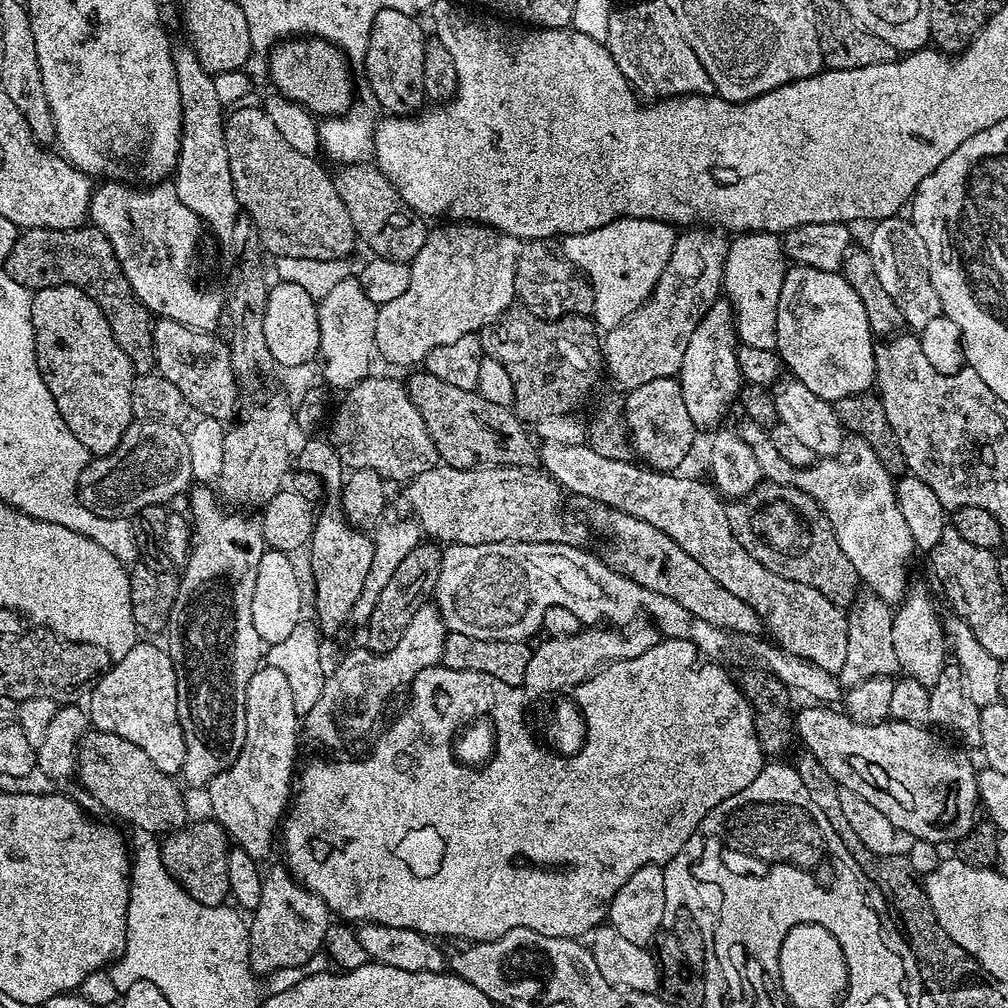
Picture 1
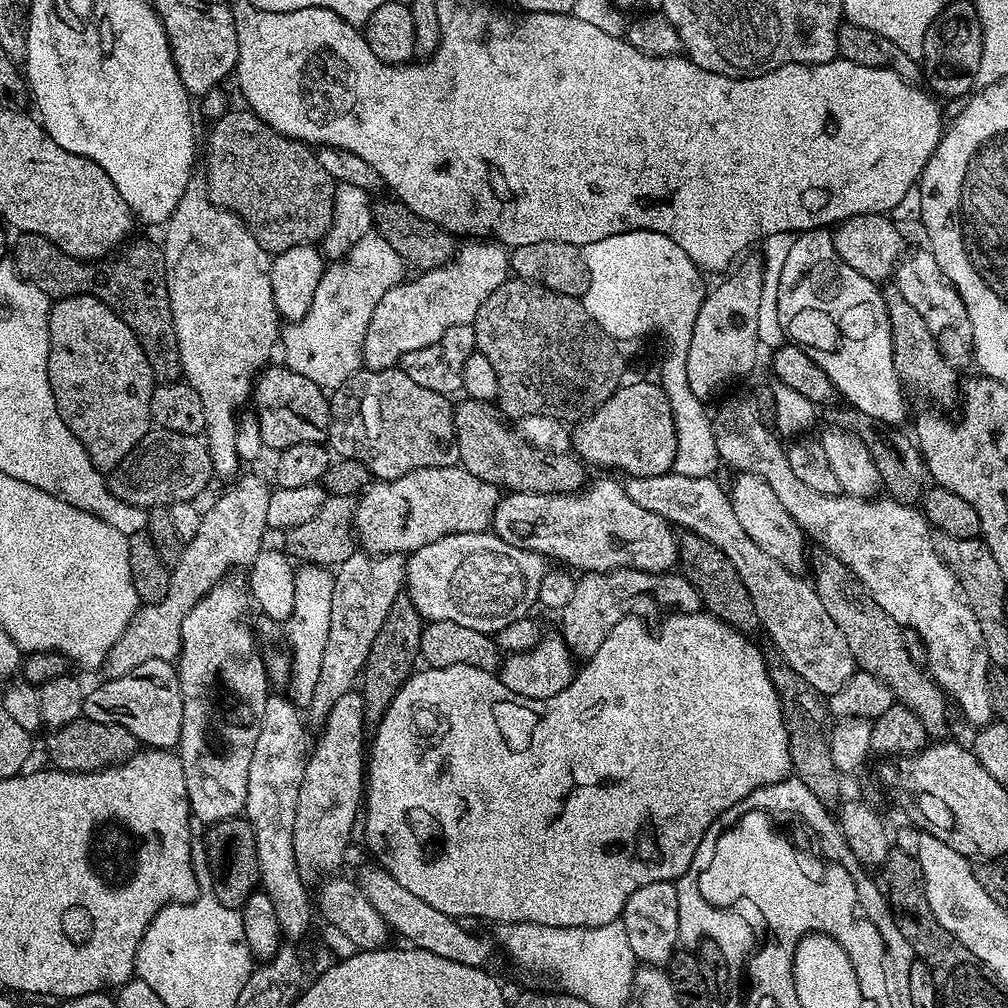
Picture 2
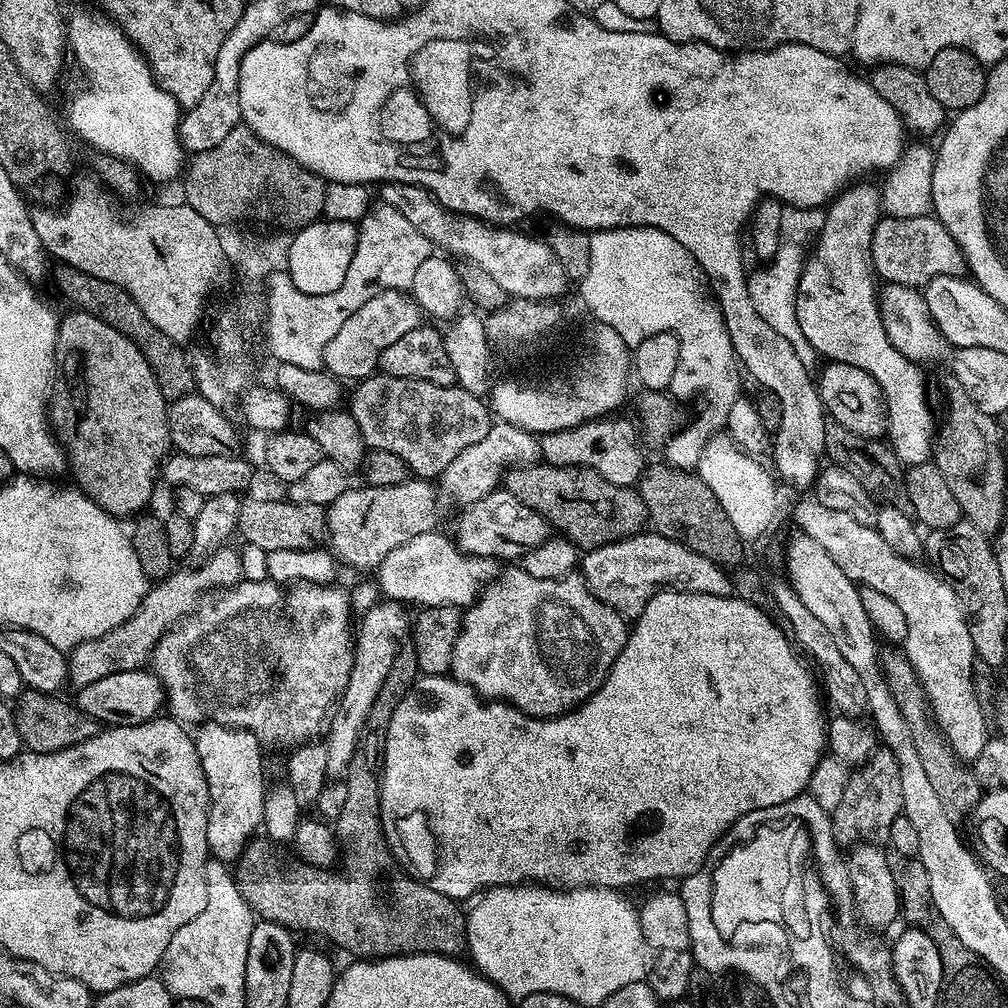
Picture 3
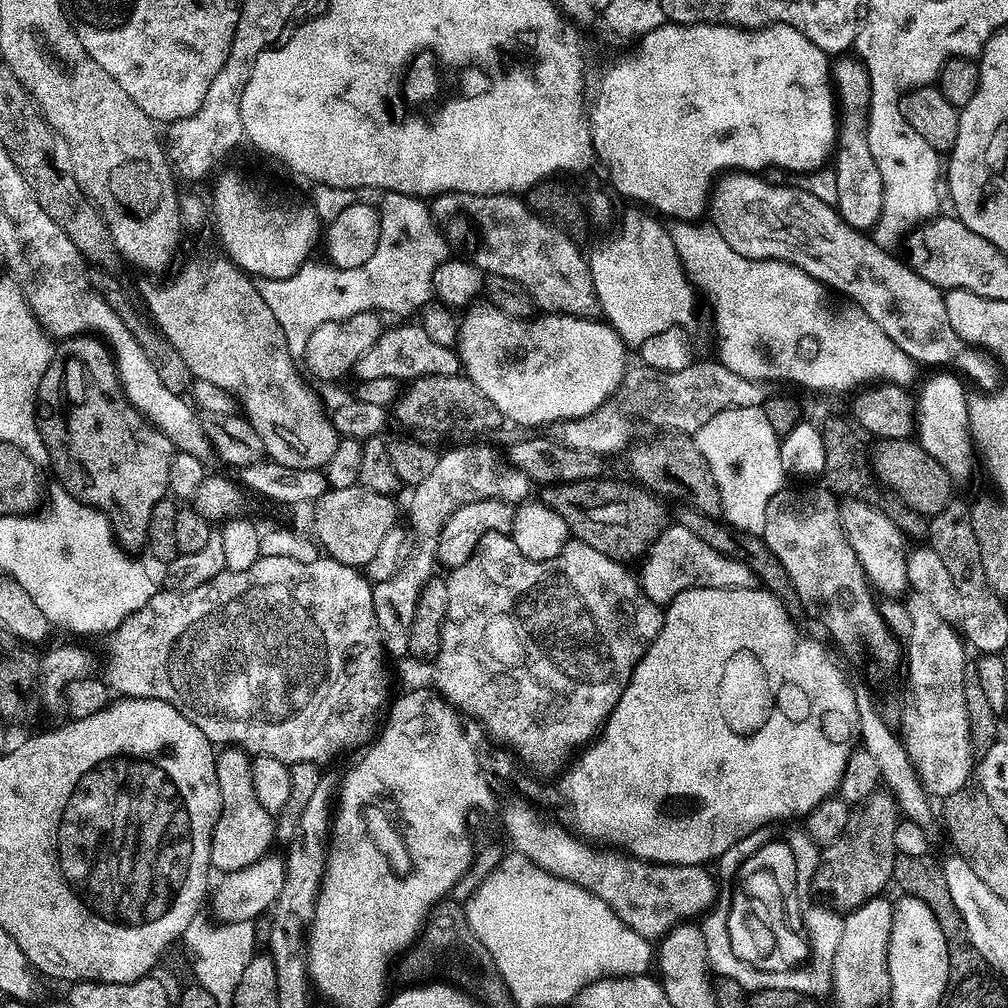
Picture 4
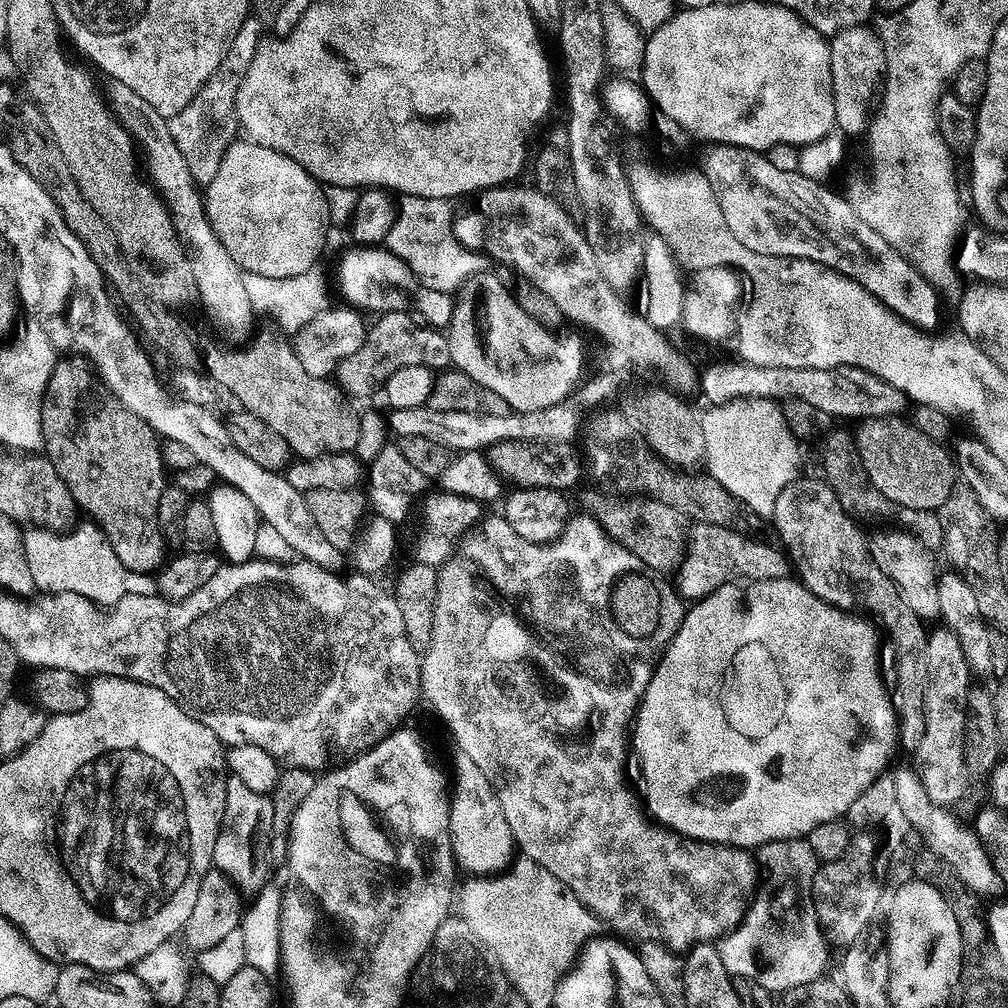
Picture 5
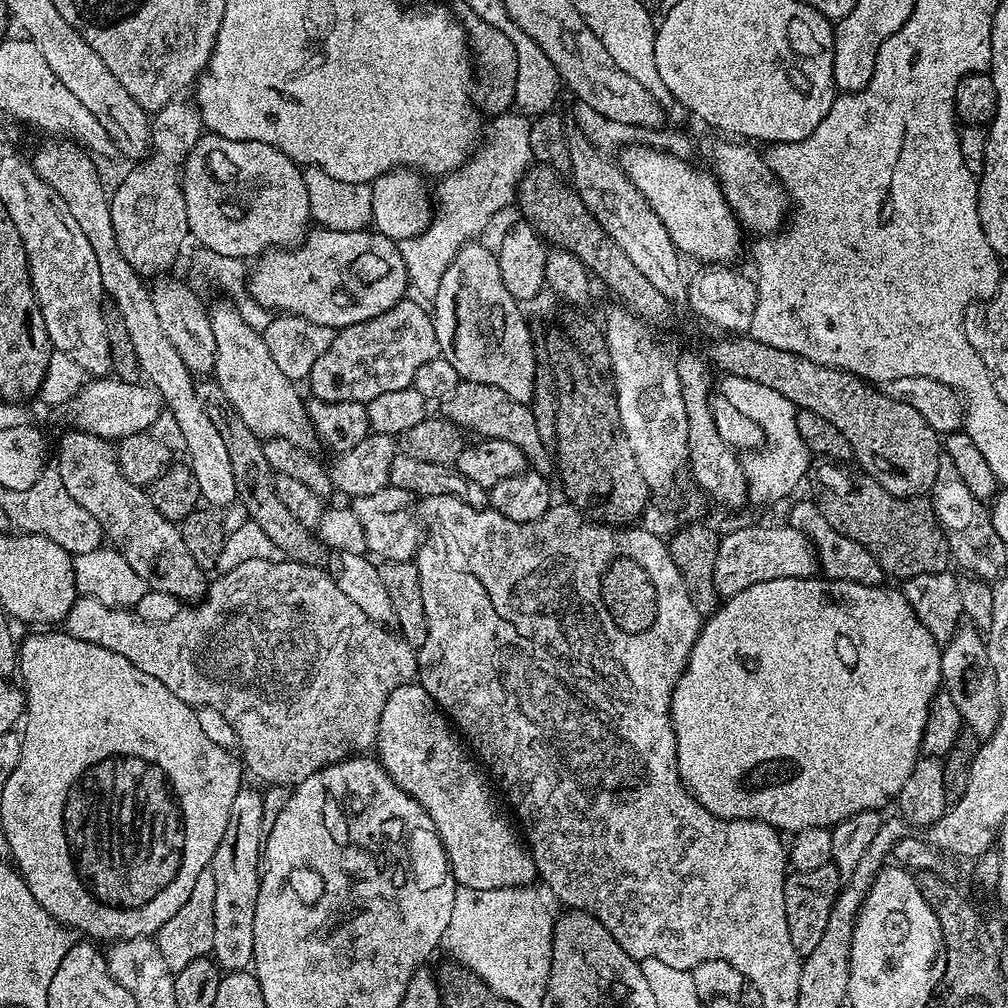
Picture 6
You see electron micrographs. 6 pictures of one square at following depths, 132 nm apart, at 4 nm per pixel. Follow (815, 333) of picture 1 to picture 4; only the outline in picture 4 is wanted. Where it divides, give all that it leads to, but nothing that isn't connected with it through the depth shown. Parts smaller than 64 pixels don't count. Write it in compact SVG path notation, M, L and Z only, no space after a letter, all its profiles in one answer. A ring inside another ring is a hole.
M848 58L837 59L840 61L837 64L835 61L830 68L830 74L838 91L839 103L843 107L846 106L846 112L851 119L845 132L843 129L839 133L838 147L834 152L834 169L838 186L838 202L835 209L839 212L841 220L844 220L849 227L857 230L867 230L866 228L872 230L875 229L882 214L884 187L882 186L882 174L878 174L878 162L874 154L870 154L864 121L868 114L868 103L872 100L870 78L859 59L844 59ZM948 370L937 372L940 373L921 386L920 397L915 397L914 436L922 450L938 461L953 481L960 482L972 472L974 439L970 431L970 399L964 393L965 381L959 375L951 376Z

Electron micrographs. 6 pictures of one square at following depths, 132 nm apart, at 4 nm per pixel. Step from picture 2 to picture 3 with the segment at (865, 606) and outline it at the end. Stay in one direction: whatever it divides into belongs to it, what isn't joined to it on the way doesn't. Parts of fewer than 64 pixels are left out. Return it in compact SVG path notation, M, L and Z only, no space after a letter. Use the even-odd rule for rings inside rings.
M885 646L879 649L880 669L884 672L886 686L890 688L890 694L894 696L894 702L898 704L898 710L902 710L902 718L906 718L906 726L910 726L910 734L914 737L914 746L918 750L918 759L933 784L934 790L938 790L938 798L942 798L942 806L953 814L959 814L971 809L980 801L982 785L975 771L965 761L960 759L959 753L953 748L945 732L934 719L932 706L928 701L928 694L914 666L908 661L908 657L896 646Z

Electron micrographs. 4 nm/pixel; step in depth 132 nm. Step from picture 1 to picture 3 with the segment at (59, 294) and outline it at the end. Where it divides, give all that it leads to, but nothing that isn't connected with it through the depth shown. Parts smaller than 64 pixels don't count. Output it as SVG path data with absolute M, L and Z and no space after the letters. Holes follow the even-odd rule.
M68 310L65 316L59 317L56 326L56 374L50 389L50 403L48 405L50 427L67 455L70 476L72 472L73 478L76 479L73 480L75 487L87 494L99 508L106 510L111 516L125 518L124 516L130 516L136 511L139 513L144 510L142 508L151 498L152 483L158 480L158 467L161 465L162 457L170 448L168 406L169 401L164 399L162 390L158 390L158 378L154 378L154 370L150 366L150 362L146 362L142 350L138 350L138 346L134 346L134 342L130 342L130 338L126 338L126 334L122 334L118 330L114 330L114 326L102 322L102 318L94 318L94 314L86 314L79 310Z

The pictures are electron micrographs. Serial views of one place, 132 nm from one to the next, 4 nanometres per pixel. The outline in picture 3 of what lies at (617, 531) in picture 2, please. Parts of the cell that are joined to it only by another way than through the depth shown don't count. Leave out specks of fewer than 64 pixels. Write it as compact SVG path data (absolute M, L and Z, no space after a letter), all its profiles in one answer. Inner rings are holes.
M497 490L486 494L486 498L478 498L478 502L467 505L456 524L454 539L460 549L469 556L485 558L497 556L500 560L523 558L528 552L542 547L550 540L550 525L542 519L530 506L518 502L514 494Z

